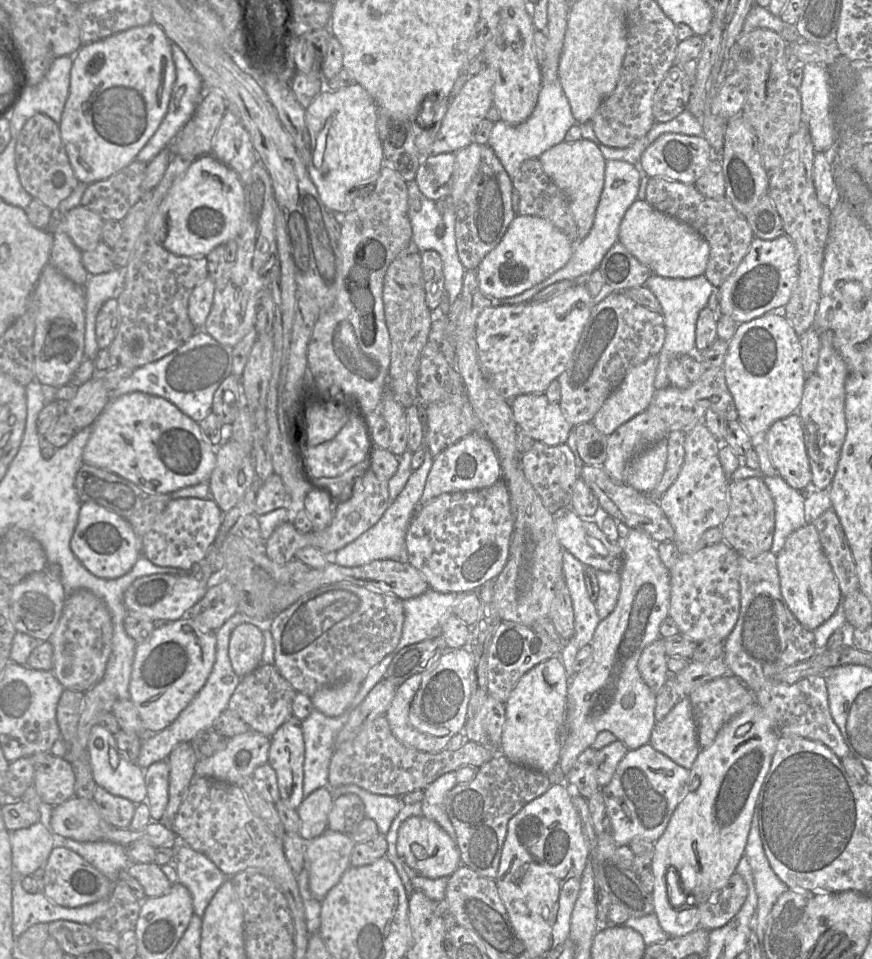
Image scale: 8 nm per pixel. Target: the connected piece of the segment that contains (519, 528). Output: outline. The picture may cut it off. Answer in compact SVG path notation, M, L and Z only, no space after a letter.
M519 461L519 467L516 468L516 470L513 474L505 474L505 484L509 490L510 497L511 497L511 505L512 505L513 515L514 515L514 534L512 533L512 536L511 536L509 557L508 557L507 563L504 566L501 573L496 577L496 579L494 581L493 603L503 621L515 622L515 623L525 625L527 627L531 627L532 624L536 620L543 618L543 617L548 617L548 615L549 615L551 603L554 599L556 582L557 582L558 578L560 578L563 575L562 558L563 558L564 549L560 545L557 535L556 535L555 516L553 514L551 514L545 508L539 495L536 493L536 491L534 490L534 488L532 487L530 482L526 479L523 469L520 465L520 461Z

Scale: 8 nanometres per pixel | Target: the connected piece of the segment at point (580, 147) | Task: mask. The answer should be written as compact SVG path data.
M580 139L573 143L563 141L545 151L538 159L545 174L566 195L578 228L578 239L585 239L593 226L604 188L606 160L601 151L589 140Z

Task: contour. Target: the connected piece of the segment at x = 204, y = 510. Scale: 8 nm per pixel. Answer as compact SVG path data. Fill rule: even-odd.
M211 498L171 499L142 538L142 555L157 566L189 571L193 564L206 558L219 533L223 516L224 512Z

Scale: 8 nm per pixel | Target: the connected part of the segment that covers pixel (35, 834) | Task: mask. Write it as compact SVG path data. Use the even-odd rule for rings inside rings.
M38 822L29 828L9 832L12 865L16 875L25 877L43 867L57 845L52 831Z

